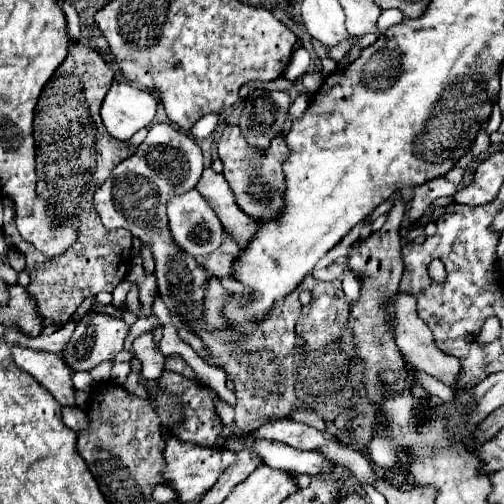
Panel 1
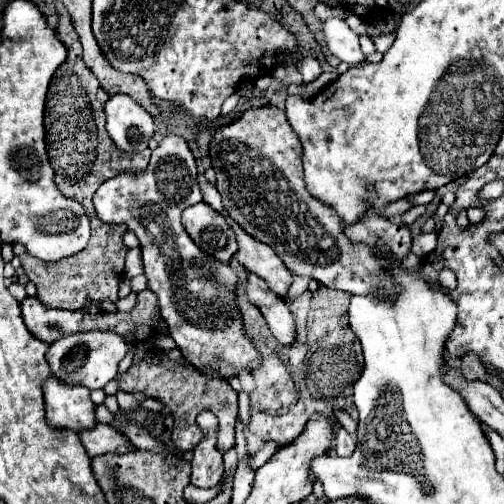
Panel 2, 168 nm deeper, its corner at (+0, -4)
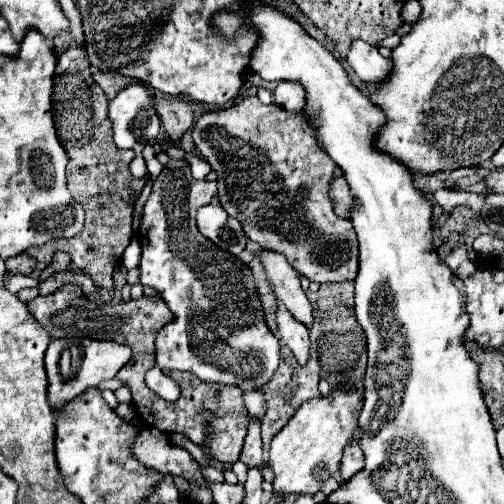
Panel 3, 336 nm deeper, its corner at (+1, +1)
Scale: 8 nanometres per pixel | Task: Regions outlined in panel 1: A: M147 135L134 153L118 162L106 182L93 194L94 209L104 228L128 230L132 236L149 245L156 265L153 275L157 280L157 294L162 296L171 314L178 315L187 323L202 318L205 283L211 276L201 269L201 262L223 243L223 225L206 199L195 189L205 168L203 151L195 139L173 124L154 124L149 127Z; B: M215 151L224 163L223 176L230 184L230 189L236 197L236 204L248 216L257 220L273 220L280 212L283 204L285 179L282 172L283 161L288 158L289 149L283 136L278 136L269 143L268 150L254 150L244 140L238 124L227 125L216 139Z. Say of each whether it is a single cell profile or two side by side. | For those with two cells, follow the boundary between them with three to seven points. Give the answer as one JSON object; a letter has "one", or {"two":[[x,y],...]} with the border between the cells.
{"A":{"two":[[194,188],[173,195],[165,204],[165,211],[171,239],[184,253],[200,264]]},"B":"one"}

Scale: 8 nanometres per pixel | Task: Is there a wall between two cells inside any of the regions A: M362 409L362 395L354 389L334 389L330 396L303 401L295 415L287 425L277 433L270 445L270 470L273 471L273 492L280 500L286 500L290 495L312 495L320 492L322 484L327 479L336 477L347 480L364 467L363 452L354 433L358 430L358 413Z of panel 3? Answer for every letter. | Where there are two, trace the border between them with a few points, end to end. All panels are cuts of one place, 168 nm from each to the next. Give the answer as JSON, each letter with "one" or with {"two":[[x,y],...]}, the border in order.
{"A":{"two":[[355,438],[351,439],[343,447],[339,460],[339,477]]}}

